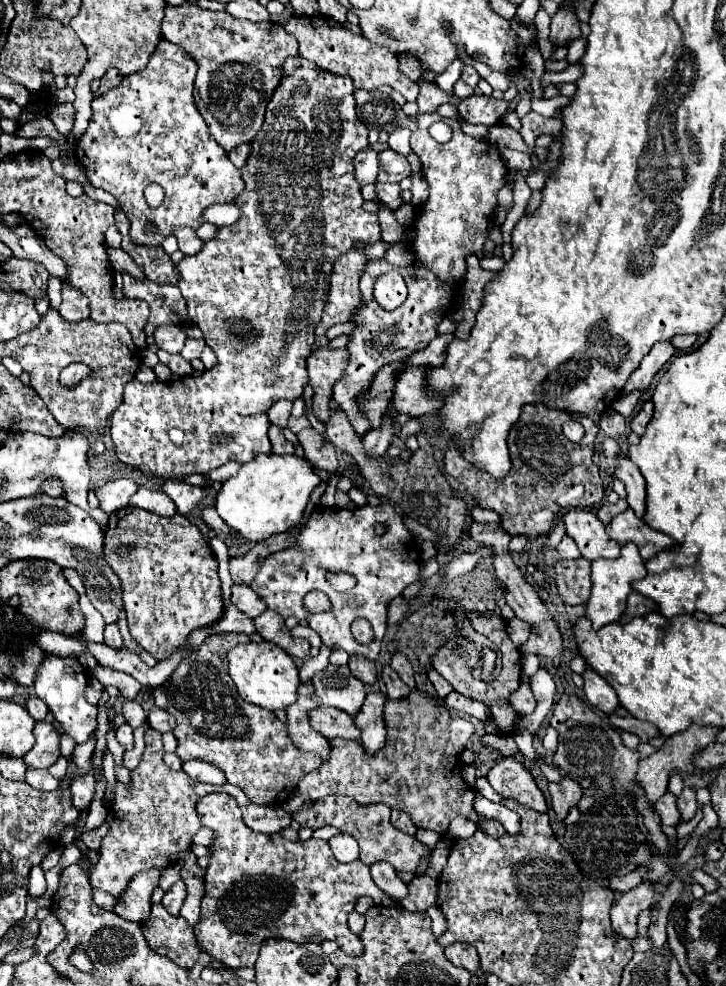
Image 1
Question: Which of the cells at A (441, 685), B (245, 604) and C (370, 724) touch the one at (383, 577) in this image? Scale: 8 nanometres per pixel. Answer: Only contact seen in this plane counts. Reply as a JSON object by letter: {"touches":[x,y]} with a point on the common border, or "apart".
{"A":"apart","B":{"touches":[258,596]},"C":"apart"}

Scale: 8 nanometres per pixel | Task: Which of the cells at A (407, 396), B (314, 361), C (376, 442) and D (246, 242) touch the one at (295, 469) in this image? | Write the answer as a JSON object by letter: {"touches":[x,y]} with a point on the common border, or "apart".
{"A":"apart","B":"apart","C":"apart","D":{"touches":[257,455]}}

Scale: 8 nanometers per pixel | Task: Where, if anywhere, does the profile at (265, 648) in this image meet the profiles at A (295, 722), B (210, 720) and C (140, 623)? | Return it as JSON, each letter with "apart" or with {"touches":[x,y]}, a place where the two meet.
{"A":{"touches":[292,703]},"B":{"touches":[235,684]},"C":"apart"}

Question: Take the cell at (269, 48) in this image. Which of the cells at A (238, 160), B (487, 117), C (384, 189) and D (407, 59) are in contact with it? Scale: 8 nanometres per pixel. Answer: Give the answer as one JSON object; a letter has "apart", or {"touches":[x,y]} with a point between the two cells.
{"A":{"touches":[238,145]},"B":"apart","C":"apart","D":"apart"}

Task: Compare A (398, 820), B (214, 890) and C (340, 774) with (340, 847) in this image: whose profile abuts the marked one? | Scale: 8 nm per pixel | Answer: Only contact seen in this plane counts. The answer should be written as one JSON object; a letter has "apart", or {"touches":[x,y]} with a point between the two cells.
{"A":"apart","B":{"touches":[336,858]},"C":"apart"}

